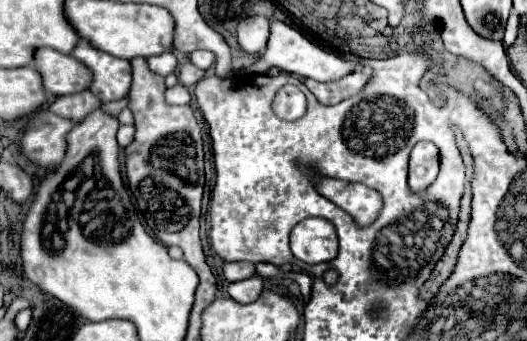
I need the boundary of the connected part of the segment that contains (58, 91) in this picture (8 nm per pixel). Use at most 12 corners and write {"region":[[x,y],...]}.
{"region":[[37,49],[33,67],[53,97],[91,83],[85,65],[55,49]]}

